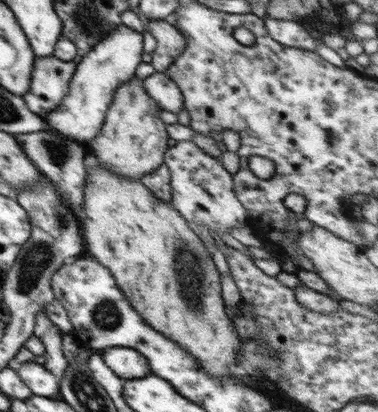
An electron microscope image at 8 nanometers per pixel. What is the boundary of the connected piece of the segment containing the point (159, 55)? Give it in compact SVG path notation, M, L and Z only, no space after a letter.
M170 19L150 20L149 27L145 26L145 28L157 40L150 64L153 65L156 73L166 73L169 66L175 62L177 55L185 50L185 39Z

